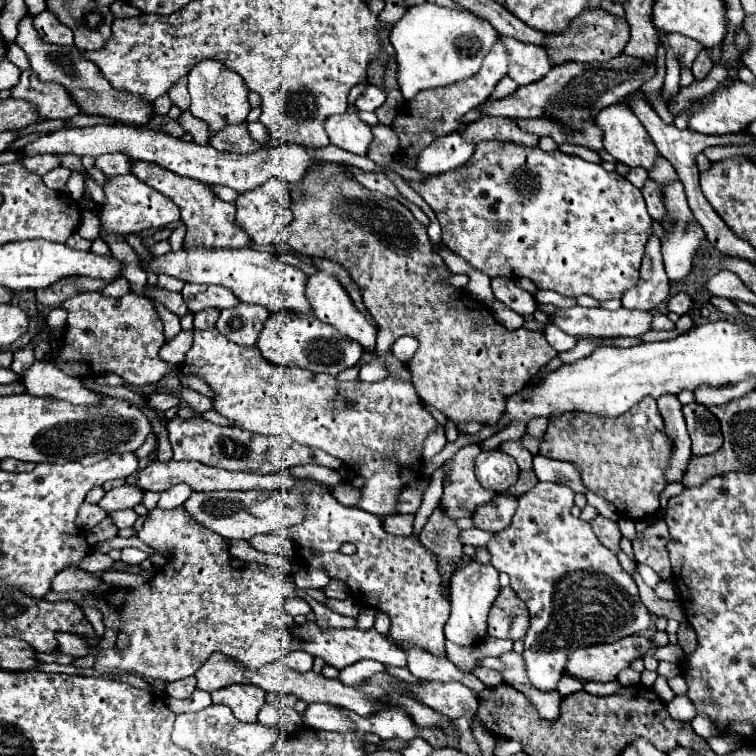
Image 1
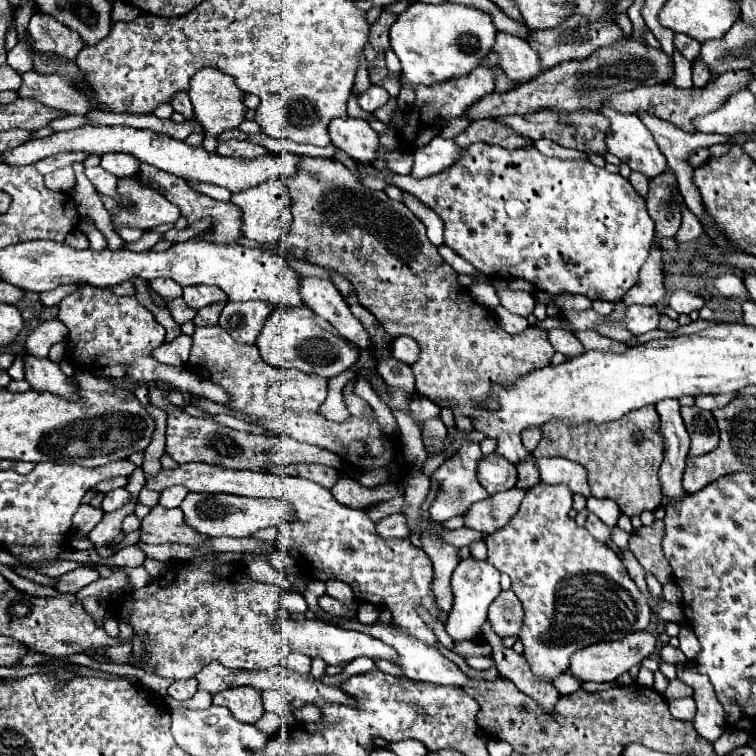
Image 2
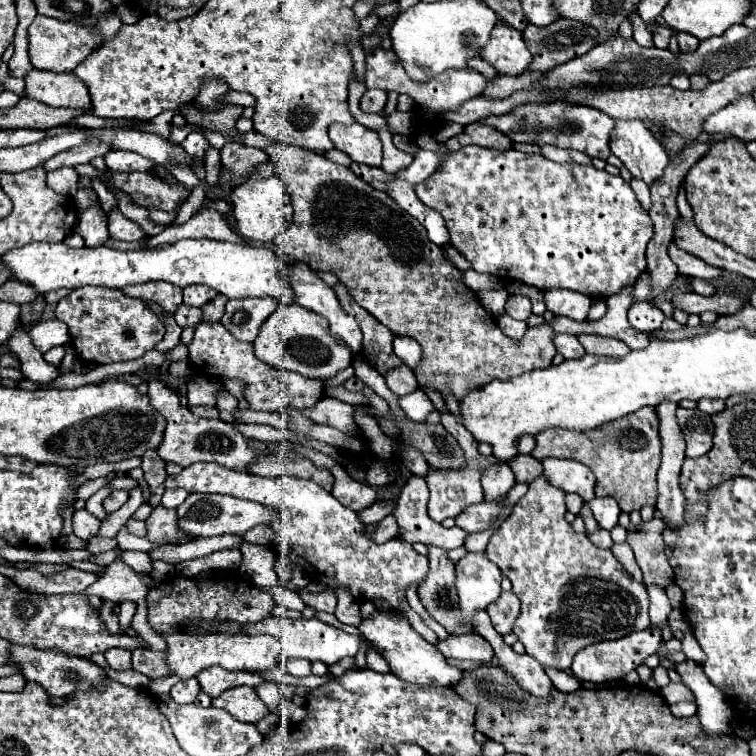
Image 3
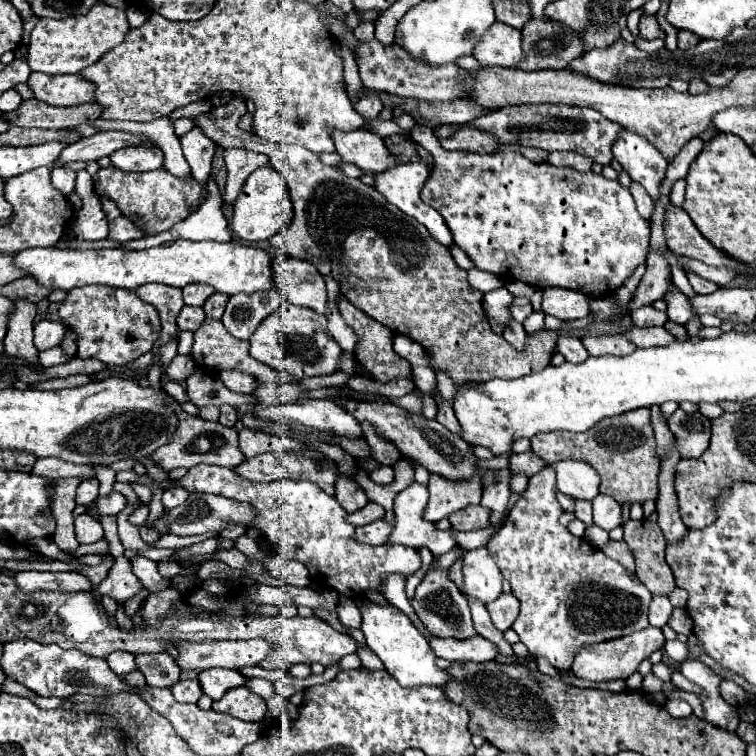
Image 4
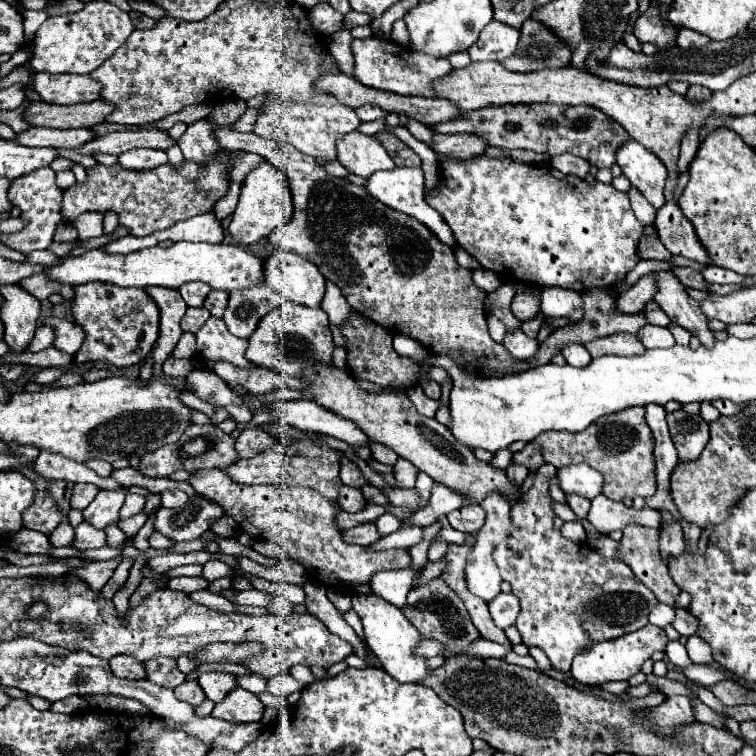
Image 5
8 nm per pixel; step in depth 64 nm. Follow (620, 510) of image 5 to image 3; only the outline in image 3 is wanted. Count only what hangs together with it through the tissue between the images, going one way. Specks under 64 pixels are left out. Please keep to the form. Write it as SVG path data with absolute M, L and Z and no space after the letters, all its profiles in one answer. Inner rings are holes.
M592 498L588 502L590 510L594 512L594 518L598 520L598 524L604 530L612 530L618 524L618 516L620 516L620 508L616 504L616 500L612 498Z

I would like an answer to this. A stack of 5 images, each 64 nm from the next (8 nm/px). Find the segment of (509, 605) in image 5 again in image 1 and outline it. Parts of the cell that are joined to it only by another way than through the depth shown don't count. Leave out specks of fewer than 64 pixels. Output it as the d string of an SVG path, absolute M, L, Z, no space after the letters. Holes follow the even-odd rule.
M510 586L502 588L488 616L488 634L494 638L508 638L516 642L524 640L528 624L530 616L526 604L516 596Z

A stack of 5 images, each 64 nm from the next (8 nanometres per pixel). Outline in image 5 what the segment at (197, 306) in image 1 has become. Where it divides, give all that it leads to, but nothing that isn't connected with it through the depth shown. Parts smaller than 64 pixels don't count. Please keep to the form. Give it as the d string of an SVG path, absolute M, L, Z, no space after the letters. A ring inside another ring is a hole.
M188 282L188 284L180 286L180 294L188 306L202 306L202 302L206 300L210 290L212 288L208 288L208 284L204 284L204 282Z

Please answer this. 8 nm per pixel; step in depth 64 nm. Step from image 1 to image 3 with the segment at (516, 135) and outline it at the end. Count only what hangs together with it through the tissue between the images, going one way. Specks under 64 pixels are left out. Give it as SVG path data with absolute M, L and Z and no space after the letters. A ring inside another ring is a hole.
M474 122L464 126L464 132L450 138L446 142L446 146L450 150L460 150L468 144L478 144L478 146L486 146L486 148L500 148L500 150L508 150L512 148L512 140L508 140L508 136L504 136L502 132L496 132L496 128L482 124L482 122Z

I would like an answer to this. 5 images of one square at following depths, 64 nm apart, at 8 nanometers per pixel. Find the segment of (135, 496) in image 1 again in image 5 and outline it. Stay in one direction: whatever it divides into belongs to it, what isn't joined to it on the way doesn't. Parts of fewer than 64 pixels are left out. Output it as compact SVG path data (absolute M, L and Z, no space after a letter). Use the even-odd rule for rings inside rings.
M139 486L124 487L118 492L100 490L94 502L84 510L84 520L94 524L96 528L106 528L110 522L118 522L118 512L124 504L124 496L128 493L147 496L150 491Z

